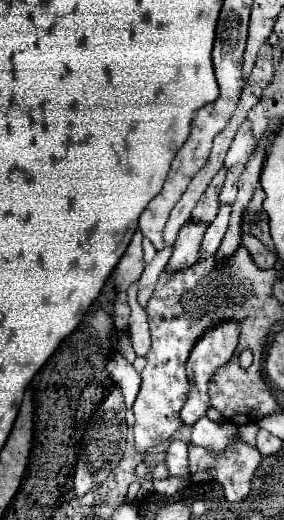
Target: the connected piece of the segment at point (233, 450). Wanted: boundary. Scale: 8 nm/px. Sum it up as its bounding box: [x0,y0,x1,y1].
[188,440,260,502]

